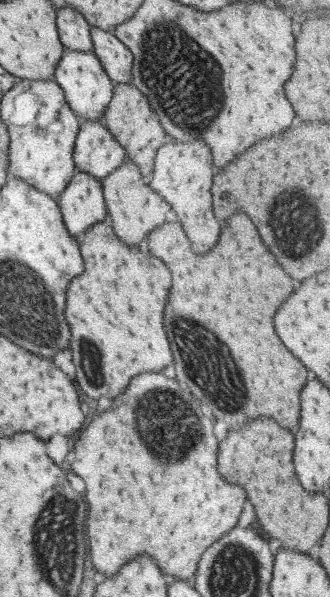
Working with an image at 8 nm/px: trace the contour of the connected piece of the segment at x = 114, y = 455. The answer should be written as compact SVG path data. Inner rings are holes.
M144 373L134 377L128 391L116 397L106 413L98 415L86 429L82 429L80 439L74 443L72 469L86 483L86 535L94 567L110 577L140 553L148 553L162 573L188 581L196 573L205 550L238 523L246 503L244 489L226 483L216 467L218 439L212 433L212 417L202 413L202 407L192 393L184 391L174 379L168 379L162 373ZM142 395L146 397L144 437L138 431L136 421Z

